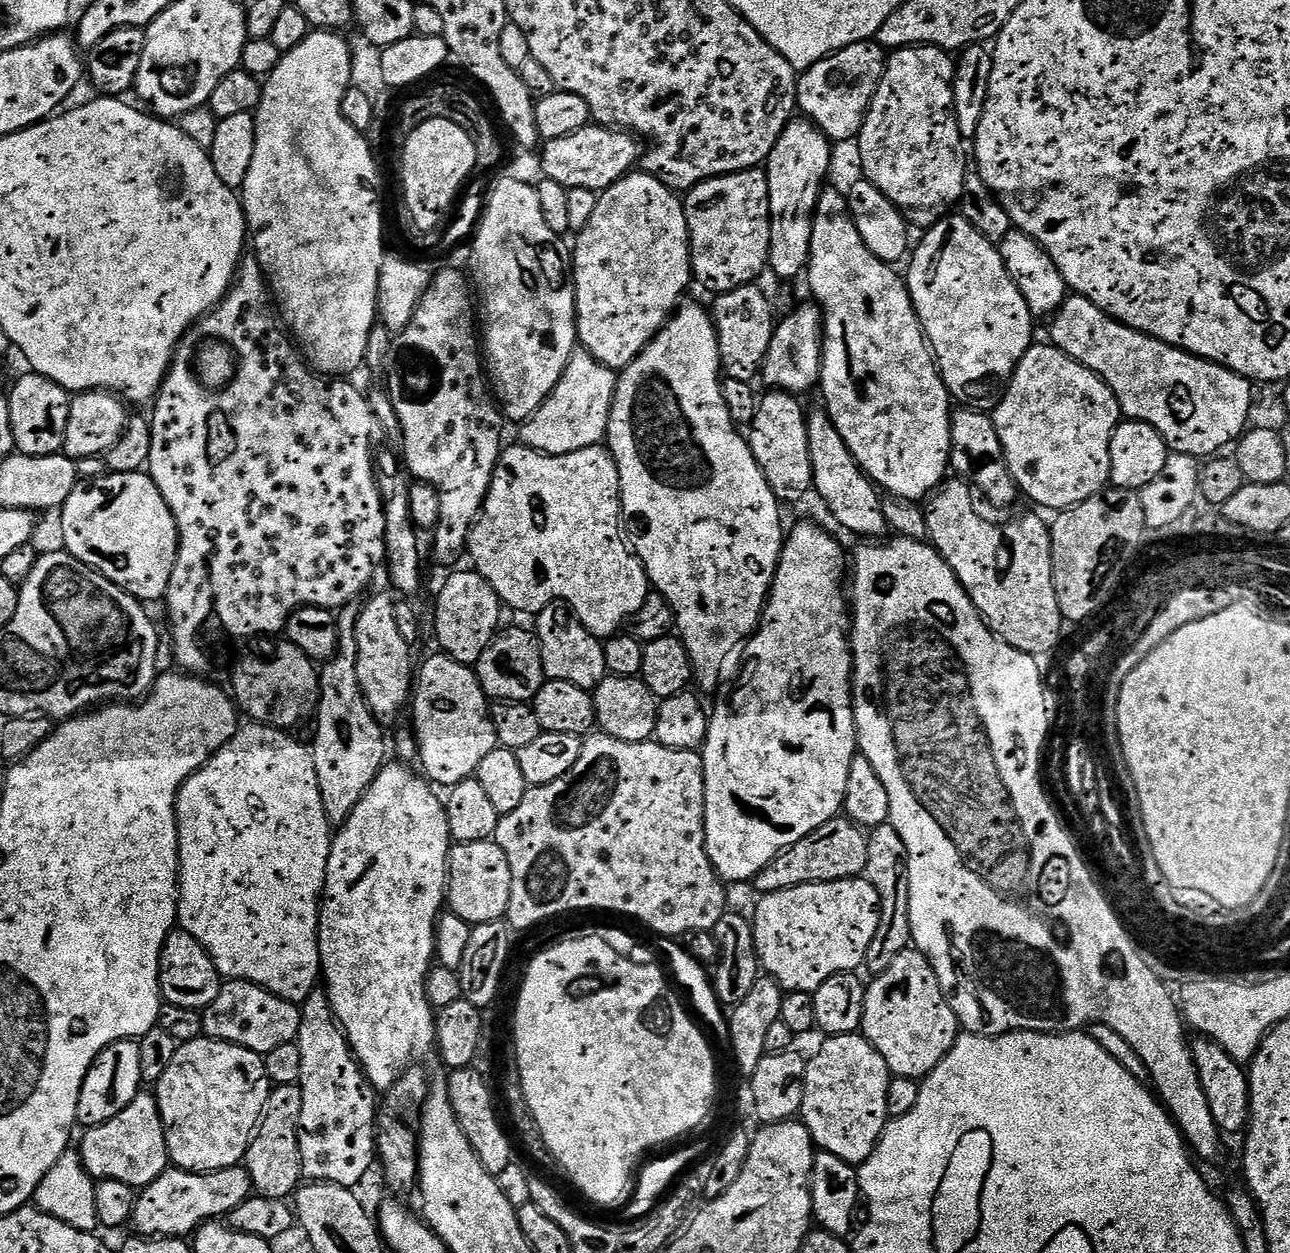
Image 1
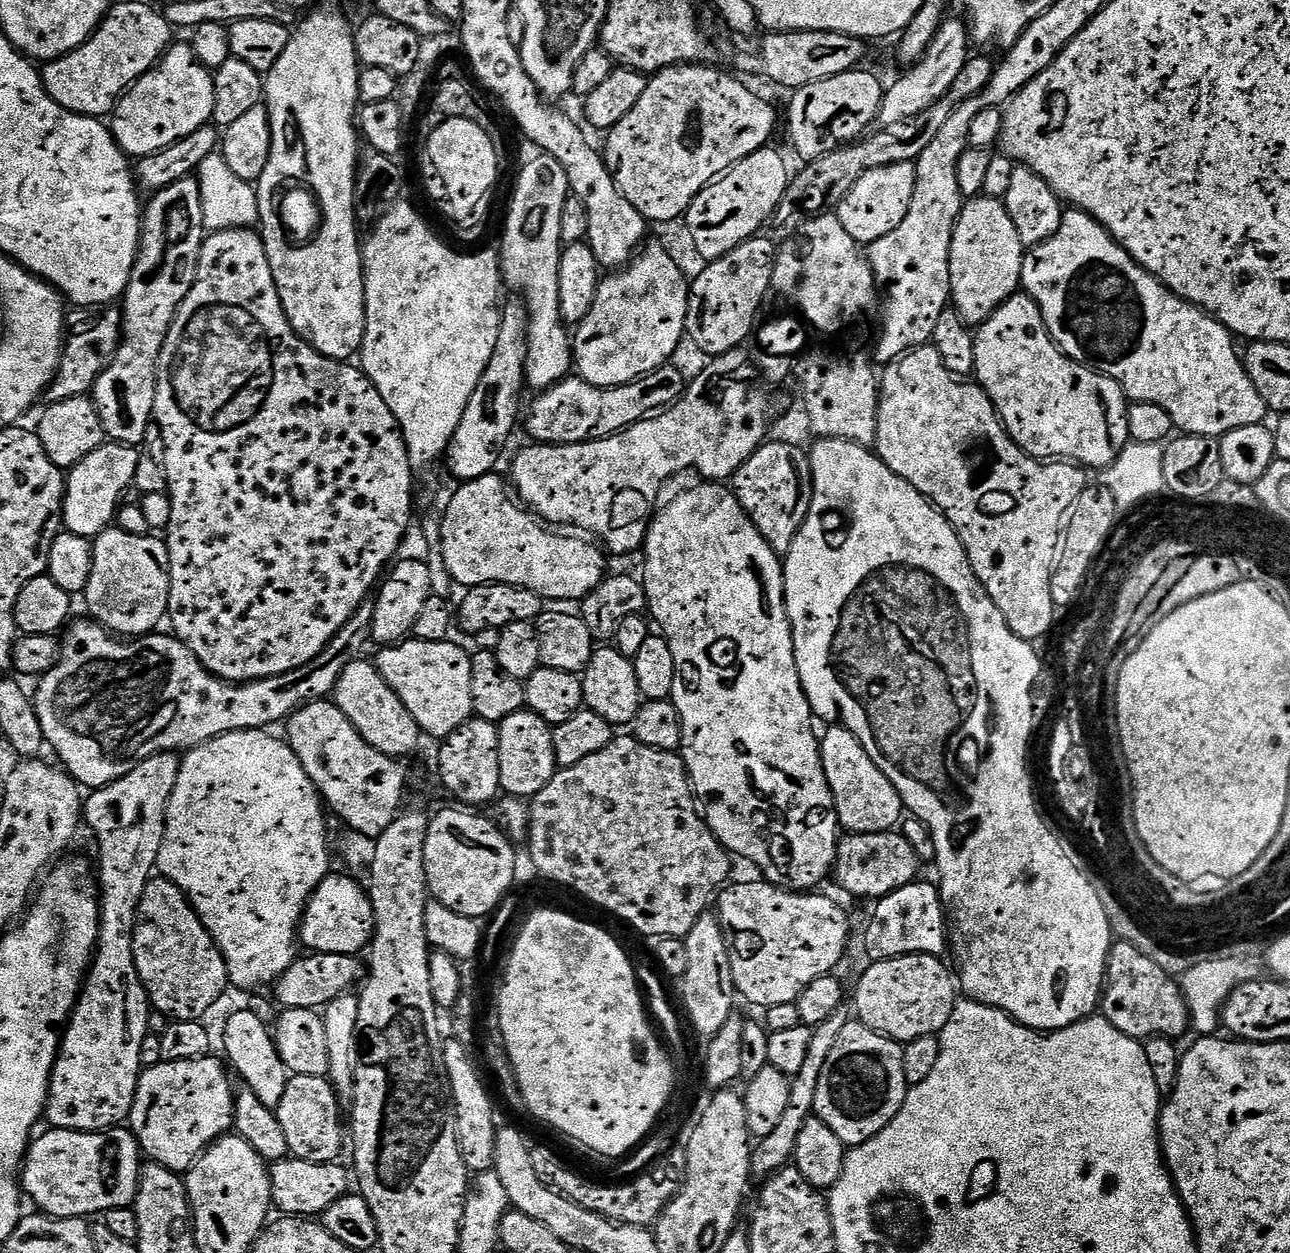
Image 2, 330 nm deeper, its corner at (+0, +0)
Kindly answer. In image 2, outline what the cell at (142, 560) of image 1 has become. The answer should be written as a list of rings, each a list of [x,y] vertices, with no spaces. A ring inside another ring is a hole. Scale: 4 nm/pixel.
[[[109,526],[92,540],[92,565],[90,582],[85,586],[82,599],[88,603],[87,615],[120,638],[135,638],[155,633],[160,623],[165,623],[170,602],[170,558],[168,545],[159,535],[139,536],[136,532],[123,532]]]

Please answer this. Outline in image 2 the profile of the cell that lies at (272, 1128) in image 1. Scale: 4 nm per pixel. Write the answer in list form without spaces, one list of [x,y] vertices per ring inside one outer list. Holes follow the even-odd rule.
[[[294,1076],[287,1077],[285,1092],[274,1109],[282,1134],[286,1134],[286,1146],[295,1159],[330,1164],[341,1159],[340,1151],[346,1148],[346,1120],[340,1117],[341,1097],[337,1096],[332,1081],[327,1076]]]

